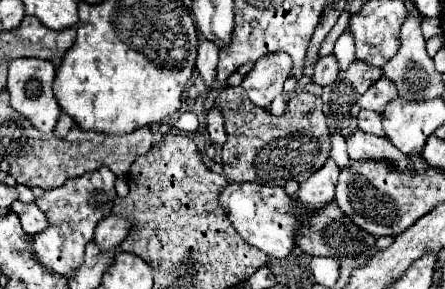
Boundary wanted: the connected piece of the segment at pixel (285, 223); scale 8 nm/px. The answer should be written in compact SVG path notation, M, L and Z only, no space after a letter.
M255 182L245 184L229 184L221 192L221 206L227 210L229 220L233 222L235 230L241 234L241 238L265 252L271 258L287 258L291 250L295 248L295 236L299 234L299 222L295 208L291 204L291 196L285 192L285 188L269 188L269 186L257 186Z

